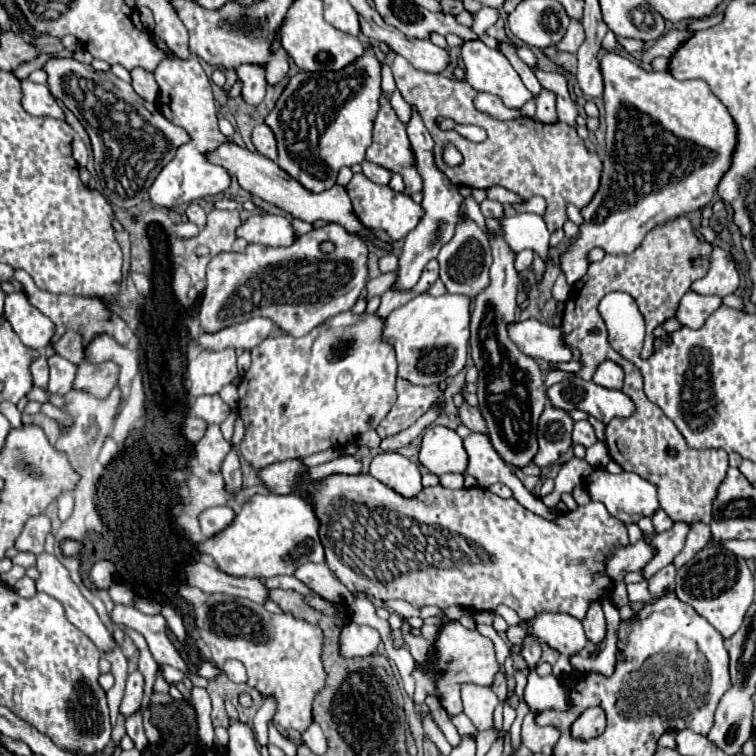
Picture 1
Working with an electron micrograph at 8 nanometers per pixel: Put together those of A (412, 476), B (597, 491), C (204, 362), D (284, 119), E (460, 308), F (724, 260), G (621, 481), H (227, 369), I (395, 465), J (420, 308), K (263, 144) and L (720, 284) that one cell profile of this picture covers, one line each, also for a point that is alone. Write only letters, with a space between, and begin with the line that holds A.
A I
B G
C H
D
E J
F L
K

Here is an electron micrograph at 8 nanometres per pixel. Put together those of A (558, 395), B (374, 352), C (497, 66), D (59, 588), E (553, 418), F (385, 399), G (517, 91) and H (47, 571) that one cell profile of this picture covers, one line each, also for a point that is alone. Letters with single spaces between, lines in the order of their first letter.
A
B F
C G
D H
E

